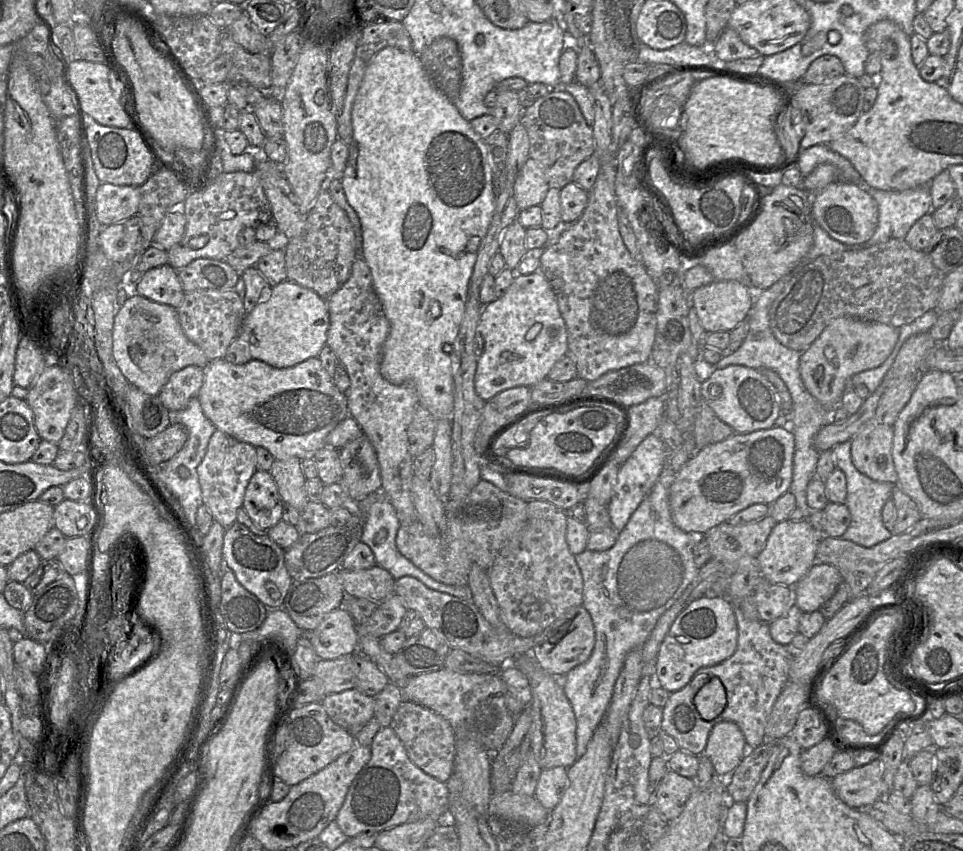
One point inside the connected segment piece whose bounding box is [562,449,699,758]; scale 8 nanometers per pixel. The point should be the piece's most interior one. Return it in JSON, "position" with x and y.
{"position":[626,589]}

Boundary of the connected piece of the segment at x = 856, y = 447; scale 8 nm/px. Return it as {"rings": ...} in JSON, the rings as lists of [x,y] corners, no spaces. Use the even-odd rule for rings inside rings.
{"rings":[[[870,419],[850,442],[851,460],[859,472],[875,481],[897,482],[891,454],[893,426]]]}

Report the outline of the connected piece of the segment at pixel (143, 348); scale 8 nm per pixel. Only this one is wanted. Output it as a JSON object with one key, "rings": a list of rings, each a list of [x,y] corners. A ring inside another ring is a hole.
{"rings":[[[131,291],[114,318],[112,352],[130,384],[149,395],[158,395],[174,372],[190,365],[203,369],[209,362],[201,349],[185,336],[176,308]]]}

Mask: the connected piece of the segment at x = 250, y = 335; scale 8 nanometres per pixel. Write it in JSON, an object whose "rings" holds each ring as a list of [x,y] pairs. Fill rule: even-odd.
{"rings":[[[284,280],[271,288],[268,298],[261,294],[260,302],[244,316],[238,336],[248,343],[252,359],[282,369],[317,357],[326,345],[328,328],[326,299],[308,288]]]}

